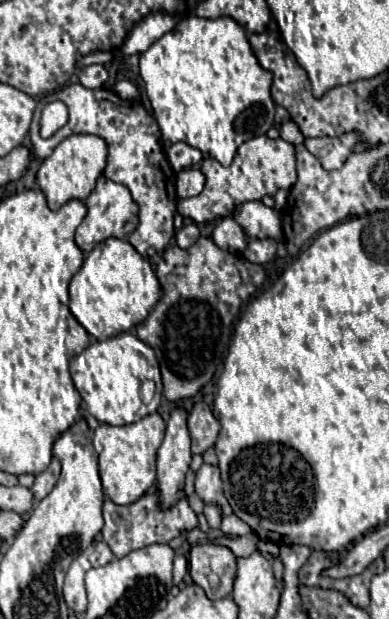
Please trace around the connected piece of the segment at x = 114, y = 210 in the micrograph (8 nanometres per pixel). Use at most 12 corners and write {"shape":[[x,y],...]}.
{"shape":[[106,176],[86,198],[76,230],[84,254],[138,226],[128,188]]}

